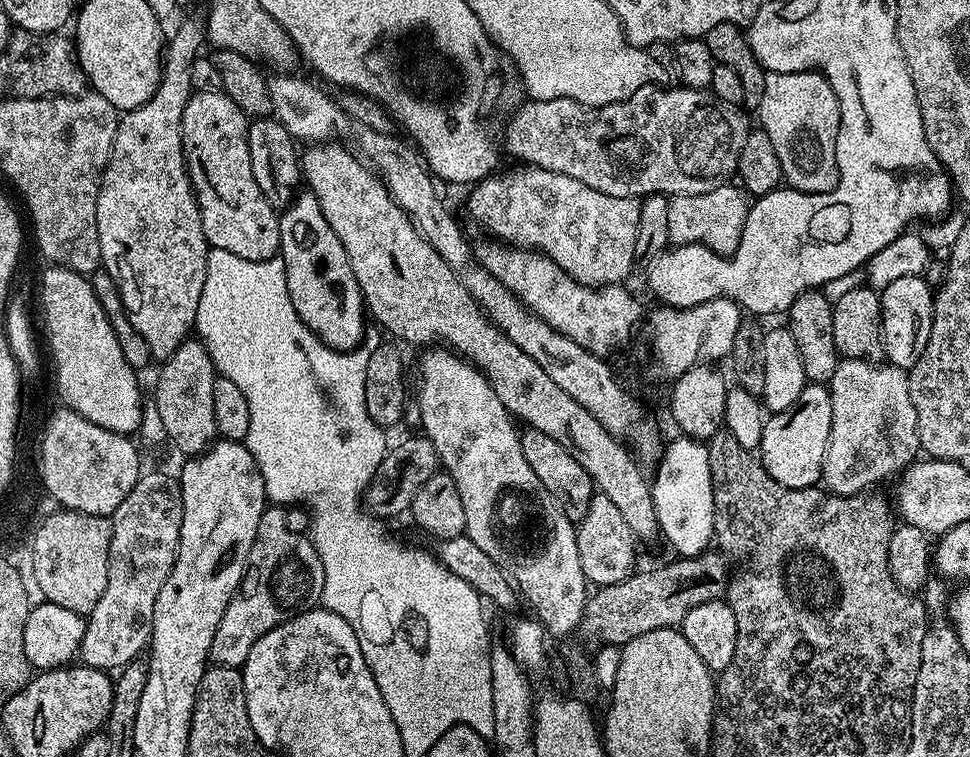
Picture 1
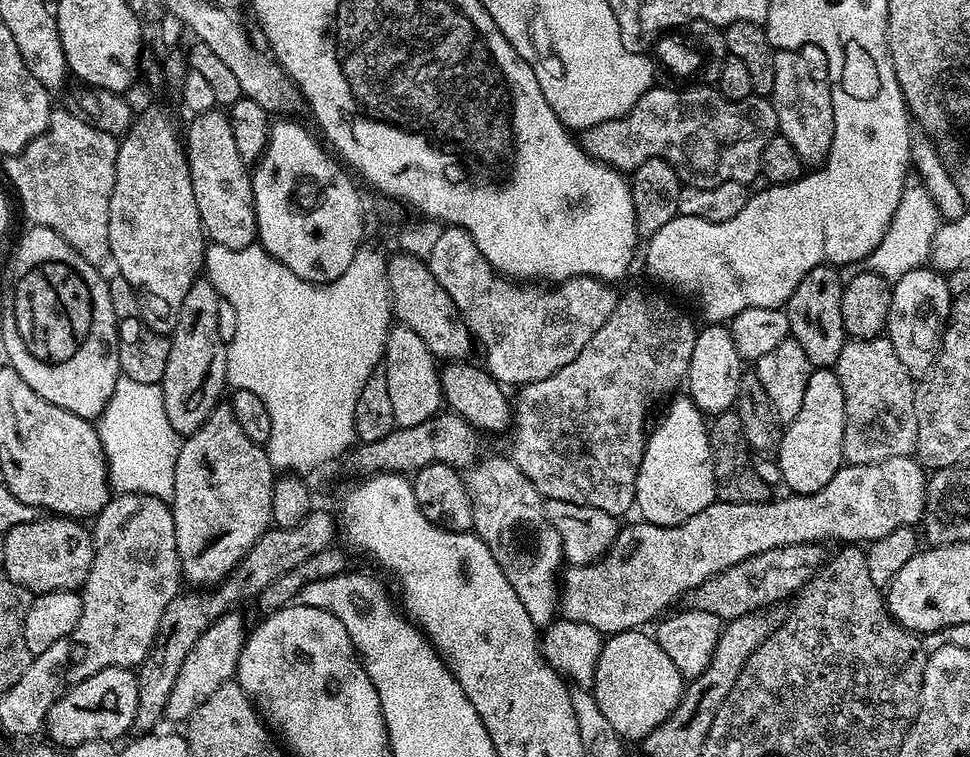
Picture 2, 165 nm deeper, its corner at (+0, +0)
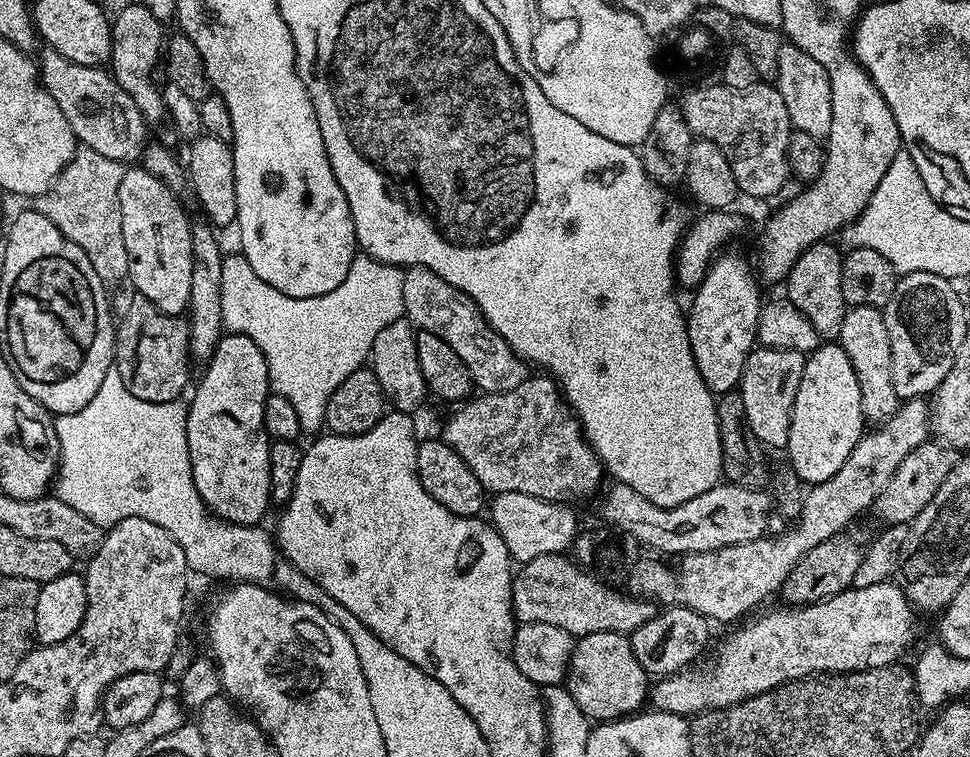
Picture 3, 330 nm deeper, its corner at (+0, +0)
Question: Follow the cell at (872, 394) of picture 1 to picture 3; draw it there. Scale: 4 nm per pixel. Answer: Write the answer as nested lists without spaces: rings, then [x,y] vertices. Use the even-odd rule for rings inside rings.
[[[870,306],[849,307],[842,318],[842,330],[838,343],[842,350],[846,350],[846,358],[850,358],[850,362],[858,374],[865,421],[883,422],[890,419],[902,401],[894,390],[890,334],[886,330],[883,311]]]

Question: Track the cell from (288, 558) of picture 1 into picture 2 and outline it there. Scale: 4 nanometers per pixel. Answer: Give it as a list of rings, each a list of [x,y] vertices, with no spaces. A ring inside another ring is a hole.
[[[233,610],[218,617],[198,638],[198,642],[194,642],[190,654],[186,654],[186,662],[182,662],[182,670],[178,670],[178,678],[174,678],[174,690],[170,690],[170,698],[166,702],[164,715],[169,721],[187,722],[198,706],[202,706],[202,702],[206,702],[206,698],[218,690],[218,686],[229,683],[235,677],[246,639],[246,627],[240,614]]]

